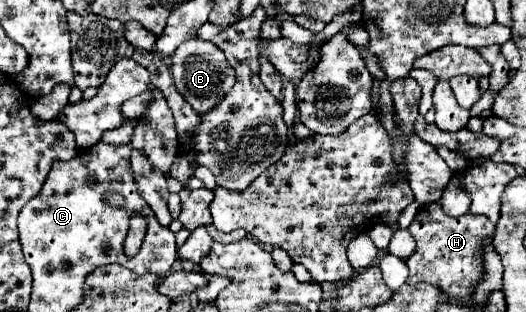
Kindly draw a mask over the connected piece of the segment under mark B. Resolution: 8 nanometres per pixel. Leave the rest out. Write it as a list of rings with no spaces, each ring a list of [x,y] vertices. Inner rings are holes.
[[[189,39],[177,47],[175,55],[171,55],[171,73],[175,77],[177,91],[199,115],[219,105],[235,83],[233,69],[227,65],[223,51],[219,51],[213,43],[201,39]]]

